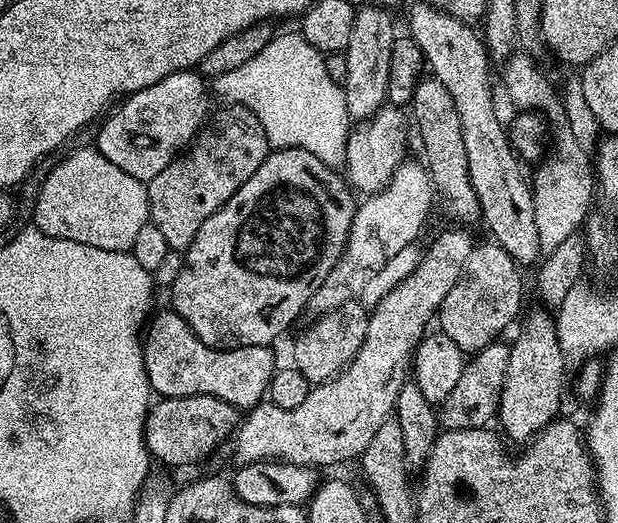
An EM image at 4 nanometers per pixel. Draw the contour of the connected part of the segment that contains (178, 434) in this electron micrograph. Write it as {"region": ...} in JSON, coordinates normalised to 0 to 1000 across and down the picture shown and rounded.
{"region":[[[301,755],[299,759],[267,759],[254,765],[241,780],[239,797],[233,805],[233,845],[241,868],[272,889],[311,889],[316,881],[330,881],[356,849],[367,845],[382,824],[392,803],[385,784],[353,763],[346,755]]]}

